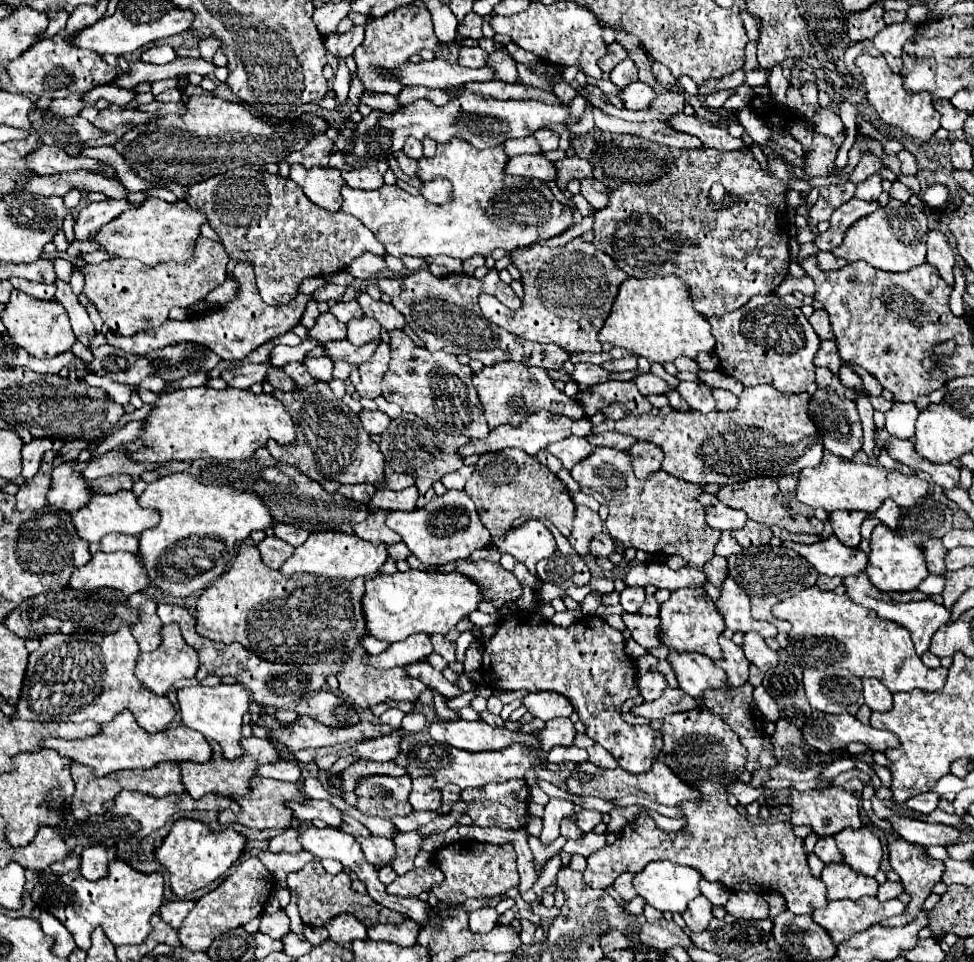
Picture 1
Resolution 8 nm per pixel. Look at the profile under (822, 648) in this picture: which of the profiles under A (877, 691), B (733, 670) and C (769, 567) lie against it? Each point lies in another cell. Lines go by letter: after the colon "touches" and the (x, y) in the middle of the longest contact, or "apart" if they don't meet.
A: touches (879, 681)
B: apart
C: touches (785, 599)

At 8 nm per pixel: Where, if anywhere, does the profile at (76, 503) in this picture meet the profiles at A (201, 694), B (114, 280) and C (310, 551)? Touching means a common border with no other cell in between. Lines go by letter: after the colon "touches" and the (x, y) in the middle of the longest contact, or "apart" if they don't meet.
A: apart
B: apart
C: apart

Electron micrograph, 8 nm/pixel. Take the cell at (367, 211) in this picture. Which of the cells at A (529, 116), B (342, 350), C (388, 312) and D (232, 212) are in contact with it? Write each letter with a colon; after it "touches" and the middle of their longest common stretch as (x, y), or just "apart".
A: touches (469, 143)
B: apart
C: apart
D: touches (367, 229)

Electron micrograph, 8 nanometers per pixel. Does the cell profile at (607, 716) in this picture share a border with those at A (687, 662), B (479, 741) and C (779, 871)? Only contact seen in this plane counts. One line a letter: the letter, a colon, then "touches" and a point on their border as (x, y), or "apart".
A: apart
B: apart
C: touches (662, 740)

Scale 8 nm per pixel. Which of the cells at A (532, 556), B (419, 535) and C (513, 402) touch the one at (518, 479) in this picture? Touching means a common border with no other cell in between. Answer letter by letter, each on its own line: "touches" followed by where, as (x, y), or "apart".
A: touches (537, 519)
B: touches (478, 513)
C: apart

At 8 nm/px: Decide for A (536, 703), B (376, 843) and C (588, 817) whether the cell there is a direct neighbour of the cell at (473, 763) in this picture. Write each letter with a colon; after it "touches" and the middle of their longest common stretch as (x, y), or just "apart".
A: apart
B: apart
C: apart

